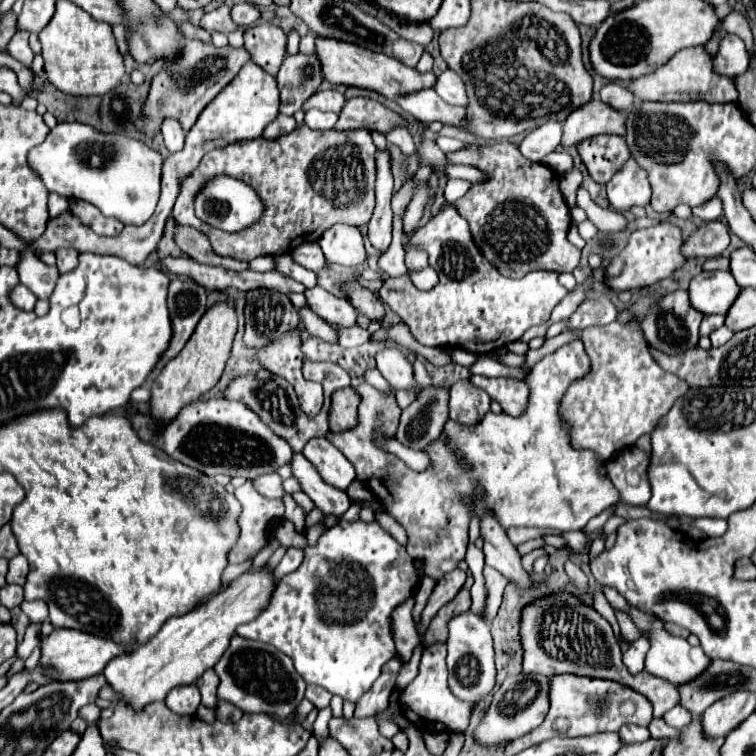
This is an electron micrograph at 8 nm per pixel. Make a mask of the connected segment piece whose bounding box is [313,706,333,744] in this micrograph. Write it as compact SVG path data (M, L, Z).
M329 706L318 712L318 716L313 724L313 735L320 744L323 742L324 737L329 734L328 723L332 717L332 710Z

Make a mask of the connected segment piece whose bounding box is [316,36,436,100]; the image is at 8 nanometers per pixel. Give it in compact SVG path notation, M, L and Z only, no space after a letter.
M316 36L316 56L320 60L324 80L328 80L332 84L350 84L350 86L358 86L358 88L368 88L368 90L382 94L388 100L396 100L400 94L412 94L414 90L432 88L436 82L436 76L432 72L418 74L414 68L404 66L400 60L396 60L392 56L374 52L374 50L366 50L362 46L354 46L352 42L344 42L344 40L336 40L336 38Z

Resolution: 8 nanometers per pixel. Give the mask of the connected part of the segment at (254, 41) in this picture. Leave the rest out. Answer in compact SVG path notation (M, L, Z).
M264 22L244 32L244 48L250 52L254 64L276 76L286 56L286 34L280 26Z

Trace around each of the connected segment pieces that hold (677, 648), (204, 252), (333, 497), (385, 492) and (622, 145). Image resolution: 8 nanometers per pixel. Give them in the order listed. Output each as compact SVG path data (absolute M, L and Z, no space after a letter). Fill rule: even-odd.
M604 588L604 596L606 596L606 600L610 602L612 608L618 608L618 610L624 610L626 614L630 614L632 620L634 620L634 624L636 624L642 632L648 632L648 634L650 634L650 644L652 644L652 646L650 646L650 650L648 650L648 654L646 654L646 670L648 670L650 674L654 674L654 676L658 676L658 678L664 678L664 680L672 682L674 686L682 686L682 684L686 684L686 682L698 678L698 676L710 666L710 660L708 660L708 656L704 654L704 650L702 650L700 646L690 646L684 638L678 638L678 636L668 634L668 632L664 630L664 624L662 624L658 618L654 618L652 614L644 614L644 612L632 608L632 606L628 606L626 600L624 600L616 590Z
M176 226L176 244L182 252L192 256L194 260L210 266L222 266L225 270L241 272L248 269L248 263L233 258L218 256L208 238L200 230L192 230L190 226Z
M292 454L290 460L290 468L292 468L292 476L298 480L300 488L312 498L312 502L324 512L324 514L336 514L340 516L342 512L348 510L350 500L348 494L332 484L326 484L320 474L316 472L316 468L312 466L312 462L308 462L308 458L304 458L304 454Z
M568 342L556 352L544 356L526 376L530 396L524 414L510 416L506 412L500 414L488 412L474 426L464 426L454 420L448 420L442 434L426 446L424 452L430 458L430 468L422 472L412 470L398 456L384 452L376 444L376 432L382 432L382 436L388 440L396 436L400 406L396 404L394 392L382 394L370 384L356 386L356 392L360 396L358 424L352 430L344 430L340 434L328 432L326 440L332 442L338 450L342 450L342 454L354 464L356 478L374 492L380 504L384 504L384 510L406 530L408 554L416 562L424 564L424 576L430 576L432 580L438 582L444 574L458 568L460 560L464 560L468 548L468 526L472 516L482 520L484 514L492 514L504 528L534 526L554 532L566 532L566 530L582 530L592 516L600 514L602 510L606 510L608 506L620 500L612 482L608 478L598 476L598 466L602 464L602 460L598 460L592 452L574 450L568 442L570 440L568 428L558 418L558 404L564 390L570 386L572 380L584 376L588 370L590 370L590 362L582 342Z
M616 134L586 138L576 148L588 174L598 184L606 184L630 158L630 150L624 138Z

